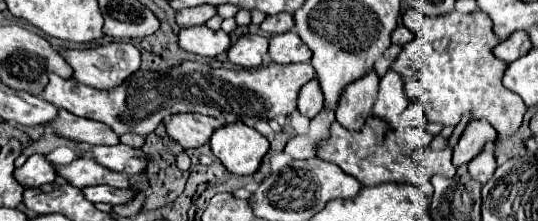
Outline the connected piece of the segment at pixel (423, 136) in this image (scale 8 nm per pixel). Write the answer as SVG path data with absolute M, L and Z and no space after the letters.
M413 127L405 129L401 137L403 137L403 141L405 141L405 149L407 149L407 151L413 151L415 147L425 147L425 145L429 145L431 139L433 139L433 135L431 135L427 129L413 129Z

